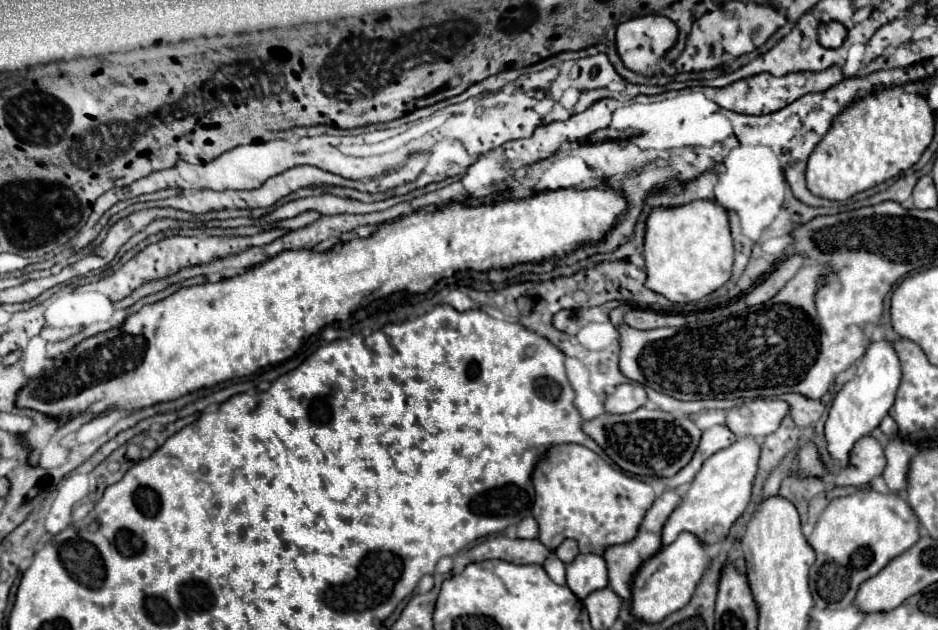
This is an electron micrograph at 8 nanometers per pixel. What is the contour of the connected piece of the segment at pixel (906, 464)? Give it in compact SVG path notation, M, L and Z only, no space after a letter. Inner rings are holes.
M894 438L886 446L886 468L882 478L886 480L888 488L894 492L904 492L908 488L908 470L910 470L910 460L918 452L918 448L910 442L904 442L900 438Z

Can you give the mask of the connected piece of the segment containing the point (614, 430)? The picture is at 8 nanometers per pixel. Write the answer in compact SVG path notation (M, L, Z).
M638 408L630 414L602 414L584 422L582 430L624 470L636 476L674 476L694 456L702 430L688 416L674 416L662 410Z

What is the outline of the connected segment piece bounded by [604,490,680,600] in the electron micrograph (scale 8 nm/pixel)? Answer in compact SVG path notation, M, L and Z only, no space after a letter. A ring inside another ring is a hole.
M672 490L664 492L656 502L654 506L650 508L650 512L646 514L644 522L642 522L642 528L638 530L638 536L630 542L630 544L620 544L620 546L614 546L614 548L608 548L604 552L604 560L606 560L606 566L608 566L608 586L614 588L614 592L622 598L622 600L630 600L632 598L632 578L636 576L636 572L640 570L640 566L650 560L654 554L658 554L664 544L662 544L662 528L668 520L668 516L674 512L674 508L680 504L680 496Z

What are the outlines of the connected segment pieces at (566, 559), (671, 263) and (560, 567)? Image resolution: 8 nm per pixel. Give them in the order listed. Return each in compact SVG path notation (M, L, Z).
M564 540L564 542L556 548L556 556L558 556L564 564L572 564L574 558L578 556L578 546L574 544L574 540Z
M692 202L682 208L658 208L648 216L646 238L644 238L644 260L646 260L646 288L666 296L670 302L694 302L700 300L718 288L722 288L732 276L734 264L734 242L730 234L728 212L716 202Z
M550 556L546 562L544 562L544 570L548 572L548 576L556 582L556 584L564 584L566 580L564 580L564 574L566 574L566 570L564 570L566 566L556 558L556 556Z

